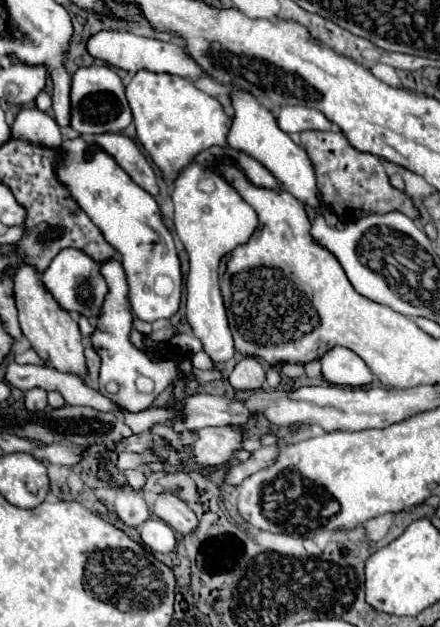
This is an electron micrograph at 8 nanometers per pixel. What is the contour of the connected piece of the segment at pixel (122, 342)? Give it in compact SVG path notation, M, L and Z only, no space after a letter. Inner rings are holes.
M108 261L102 263L102 275L108 281L108 295L106 295L106 303L102 307L102 315L98 321L98 331L92 335L92 345L98 351L98 355L102 357L102 369L100 369L100 379L98 379L98 391L102 395L108 395L108 399L116 399L116 403L120 403L120 407L128 407L128 411L144 411L144 407L150 407L152 401L176 379L178 371L176 371L176 363L174 361L160 361L160 363L152 363L140 349L136 349L130 339L128 333L132 329L132 313L128 313L128 285L126 285L126 275L122 271L122 265L118 261ZM146 377L152 381L152 391L150 393L142 393L138 389L138 379Z

